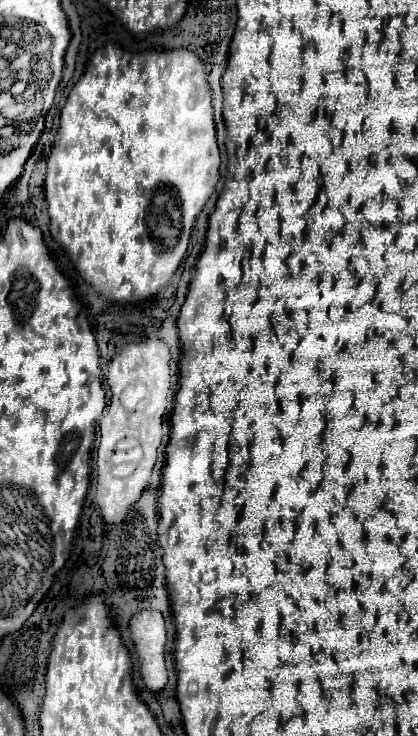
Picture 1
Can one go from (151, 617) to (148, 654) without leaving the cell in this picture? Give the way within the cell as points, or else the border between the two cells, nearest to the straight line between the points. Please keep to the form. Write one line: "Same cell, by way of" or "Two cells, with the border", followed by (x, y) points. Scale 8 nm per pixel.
Same cell, by way of (148, 636)

